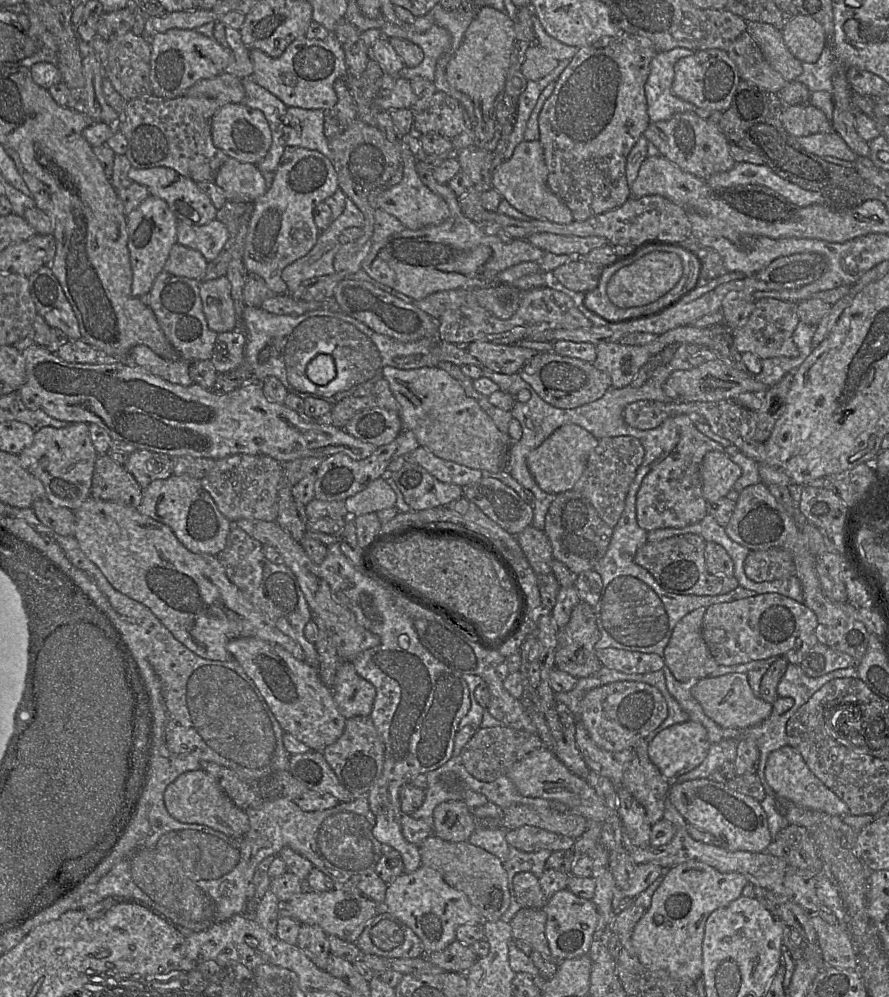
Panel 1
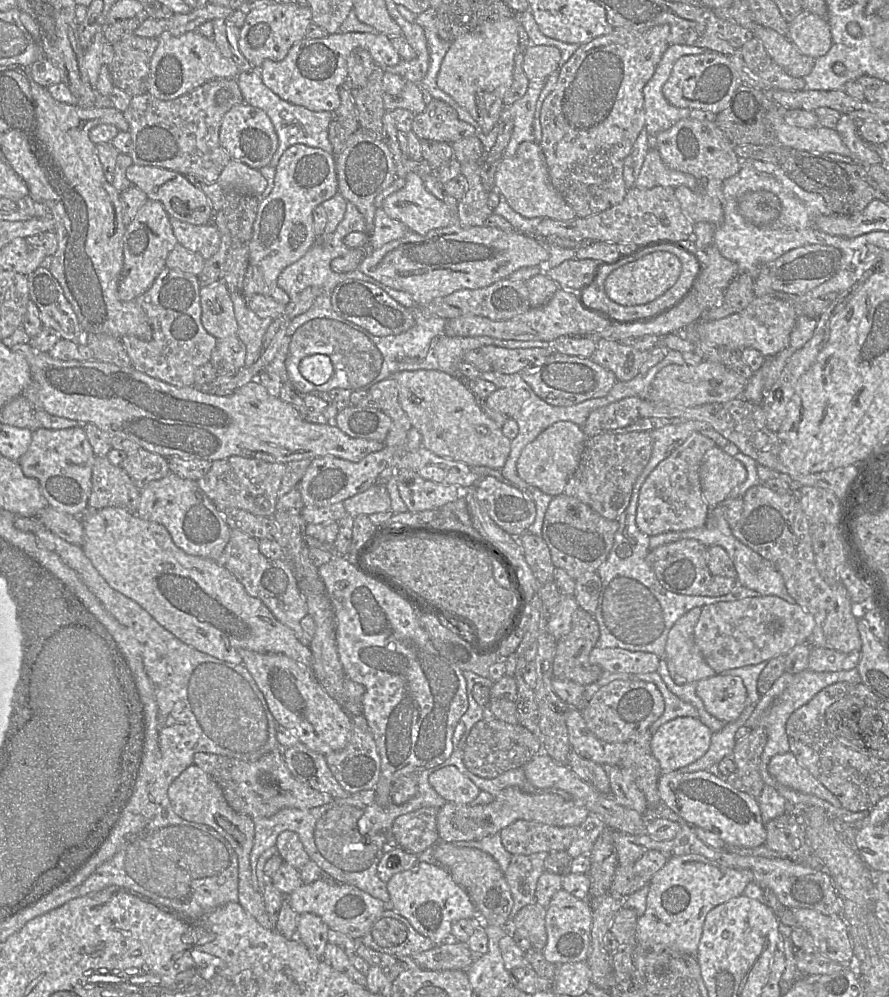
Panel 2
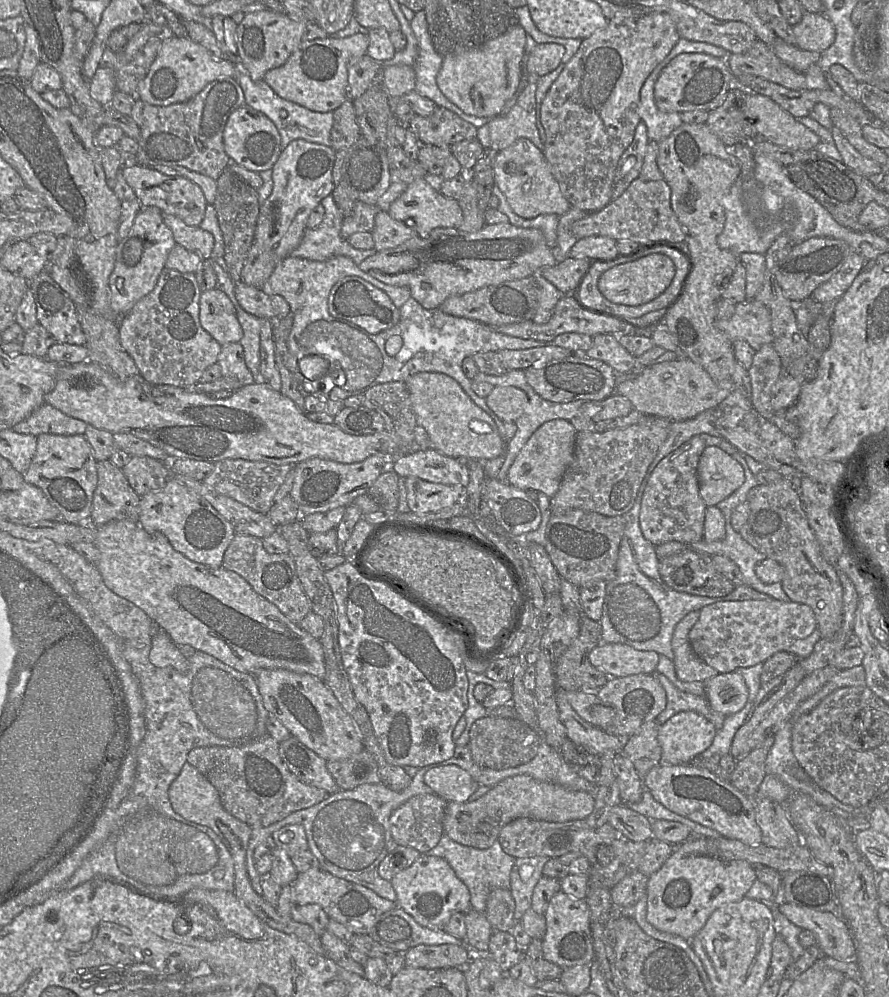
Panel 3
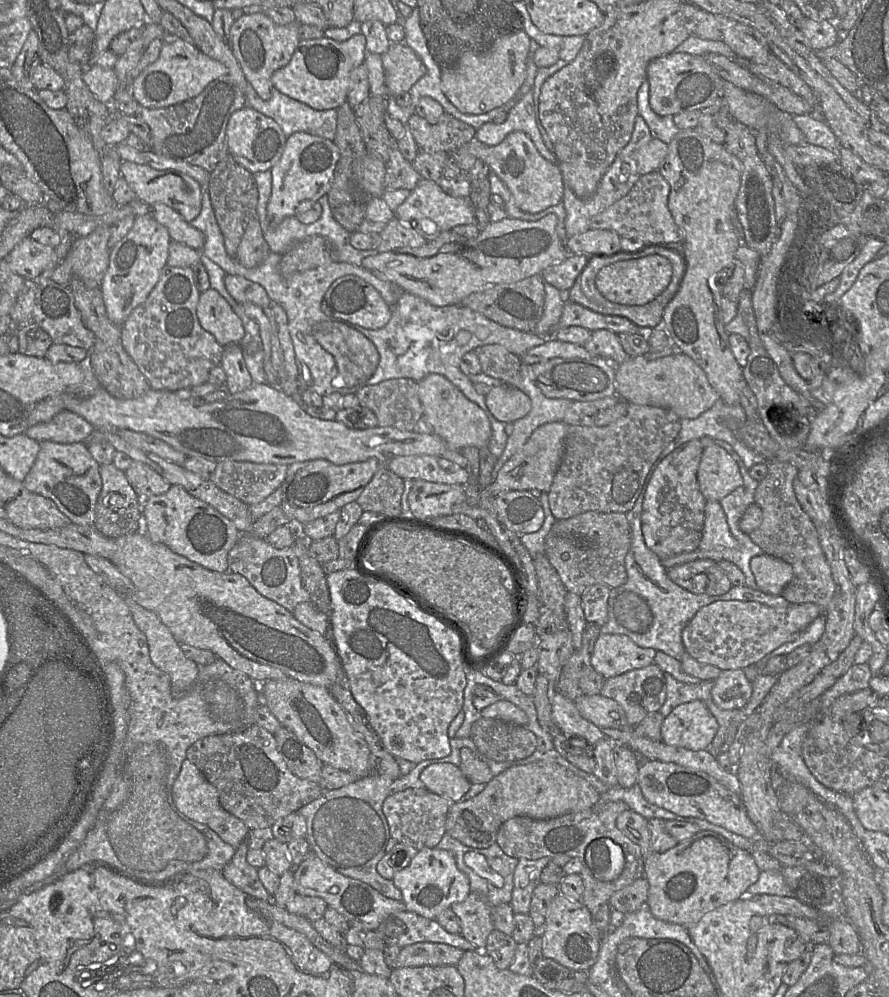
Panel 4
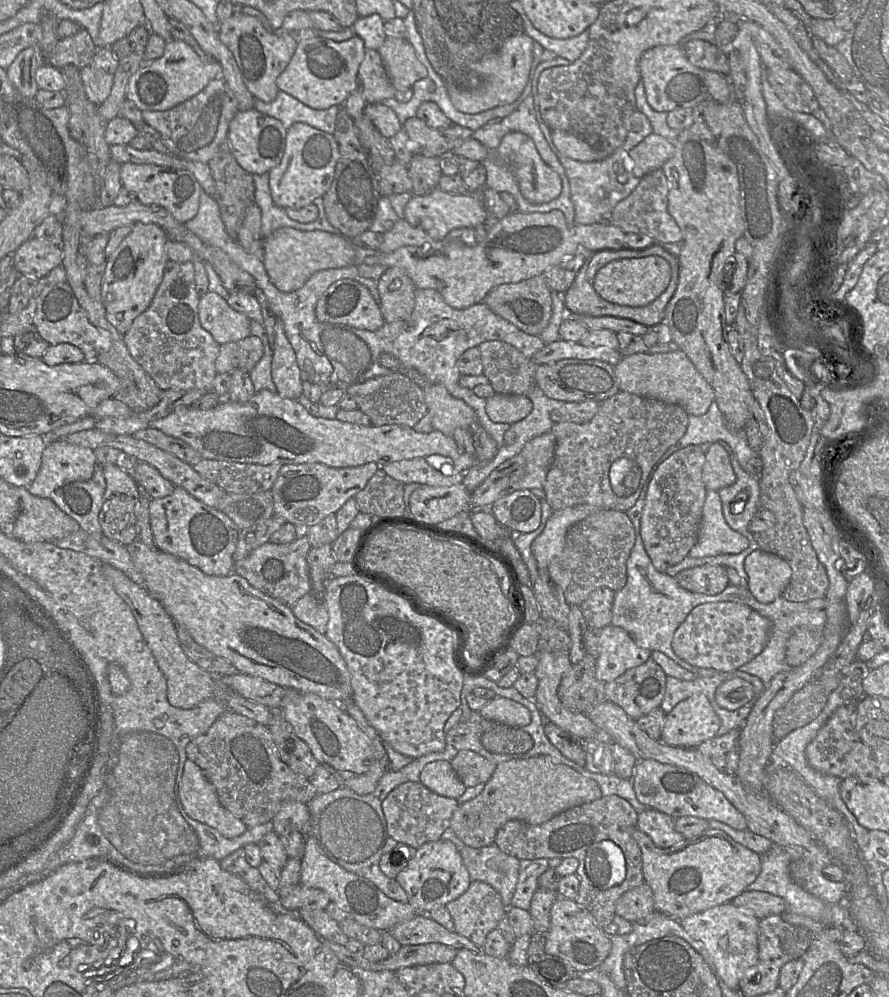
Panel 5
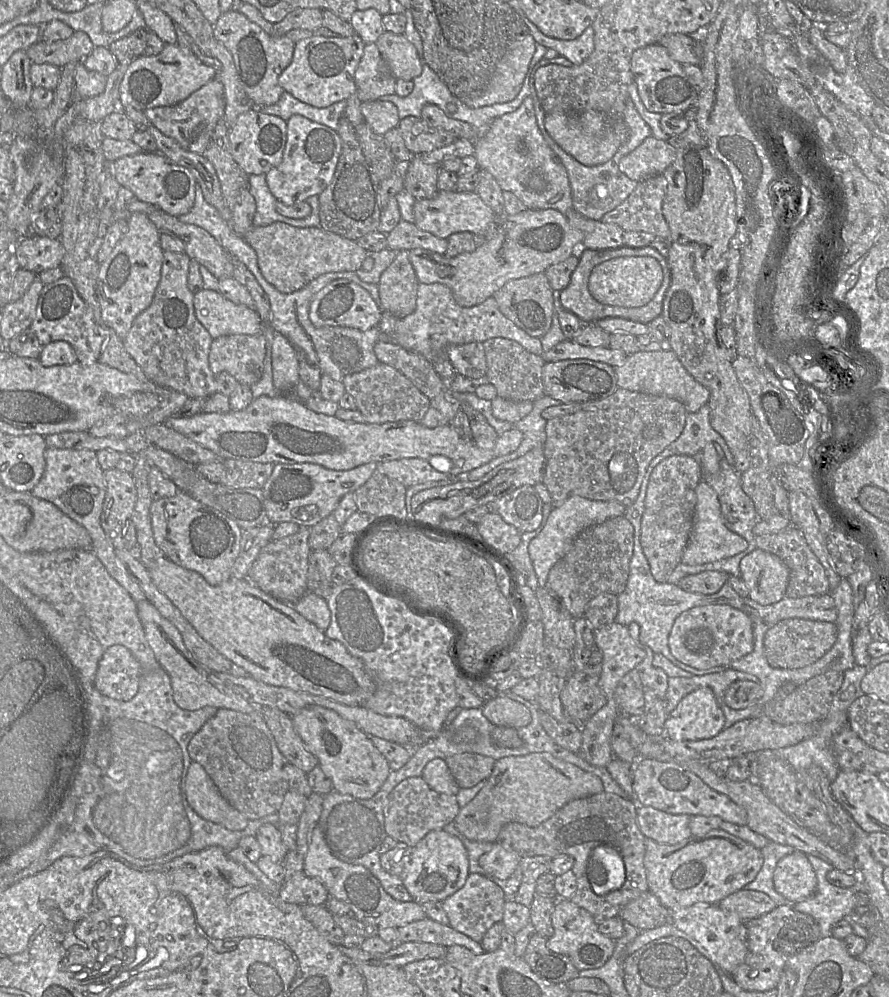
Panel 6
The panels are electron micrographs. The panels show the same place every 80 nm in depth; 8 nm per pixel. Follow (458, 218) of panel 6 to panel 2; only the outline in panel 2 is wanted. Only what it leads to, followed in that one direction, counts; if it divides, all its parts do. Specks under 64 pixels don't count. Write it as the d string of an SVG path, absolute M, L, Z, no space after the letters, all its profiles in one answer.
M410 172L404 180L404 187L382 203L381 208L390 218L402 222L410 232L420 235L455 223L455 213L425 188L419 175Z

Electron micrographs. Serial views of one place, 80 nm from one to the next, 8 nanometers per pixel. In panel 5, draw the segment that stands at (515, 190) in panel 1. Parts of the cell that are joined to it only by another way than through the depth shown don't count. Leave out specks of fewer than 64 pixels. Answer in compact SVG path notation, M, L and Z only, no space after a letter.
M521 132L506 134L499 146L494 150L485 147L478 140L470 138L456 146L451 151L451 154L463 156L479 163L485 159L495 159L504 164L512 171L518 182L521 194L530 203L547 203L557 198L561 193L562 181L559 174L543 161L533 140Z

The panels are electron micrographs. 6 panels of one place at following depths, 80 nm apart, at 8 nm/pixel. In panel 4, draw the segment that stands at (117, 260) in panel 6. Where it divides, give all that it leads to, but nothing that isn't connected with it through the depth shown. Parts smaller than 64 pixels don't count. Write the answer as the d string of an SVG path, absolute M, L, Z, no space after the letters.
M145 214L135 216L130 231L110 249L109 264L101 281L100 291L107 316L114 324L121 326L157 284L167 262L171 241L168 229L151 215Z

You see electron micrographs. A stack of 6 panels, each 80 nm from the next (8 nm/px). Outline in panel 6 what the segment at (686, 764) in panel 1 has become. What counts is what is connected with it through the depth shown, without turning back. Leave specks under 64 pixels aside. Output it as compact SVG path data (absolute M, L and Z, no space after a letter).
M708 687L686 695L669 714L664 735L674 741L709 739L724 729L725 716Z

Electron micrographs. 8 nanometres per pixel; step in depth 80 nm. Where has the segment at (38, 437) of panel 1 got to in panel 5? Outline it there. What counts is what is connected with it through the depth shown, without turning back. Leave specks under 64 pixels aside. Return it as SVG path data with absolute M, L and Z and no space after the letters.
M64 440L48 442L42 454L40 469L26 488L35 496L52 500L86 532L103 534L99 513L106 490L106 480L103 466L97 460L93 449L70 444Z

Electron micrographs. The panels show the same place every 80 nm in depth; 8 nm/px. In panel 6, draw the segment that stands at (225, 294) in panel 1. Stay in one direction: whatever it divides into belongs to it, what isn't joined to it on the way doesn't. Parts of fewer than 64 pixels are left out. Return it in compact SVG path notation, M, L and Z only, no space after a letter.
M202 289L193 295L195 316L215 339L224 335L257 335L263 330L263 321L255 309L235 304L218 291Z

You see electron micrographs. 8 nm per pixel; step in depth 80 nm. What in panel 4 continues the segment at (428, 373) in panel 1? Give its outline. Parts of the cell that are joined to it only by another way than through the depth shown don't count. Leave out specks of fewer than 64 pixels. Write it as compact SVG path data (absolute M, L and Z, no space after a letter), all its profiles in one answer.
M431 373L418 382L418 393L423 407L423 417L432 432L443 438L454 450L473 446L487 447L492 430L485 412L470 401L455 385L441 374Z

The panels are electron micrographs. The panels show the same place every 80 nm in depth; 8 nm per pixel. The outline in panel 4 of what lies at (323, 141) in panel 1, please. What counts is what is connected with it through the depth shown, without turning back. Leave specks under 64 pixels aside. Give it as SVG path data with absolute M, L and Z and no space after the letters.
M248 82L245 89L245 96L247 105L277 122L286 138L295 132L306 132L333 141L335 139L337 127L337 109L335 108L315 110L307 104L281 93L274 86L271 90L271 98L269 100L263 100Z

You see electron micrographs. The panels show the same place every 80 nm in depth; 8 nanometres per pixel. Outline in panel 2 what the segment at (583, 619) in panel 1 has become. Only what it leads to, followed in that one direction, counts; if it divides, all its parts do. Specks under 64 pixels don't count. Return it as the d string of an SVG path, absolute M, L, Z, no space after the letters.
M581 609L575 611L570 632L556 644L553 675L587 686L599 680L603 670L590 662L590 653L600 637L594 616Z

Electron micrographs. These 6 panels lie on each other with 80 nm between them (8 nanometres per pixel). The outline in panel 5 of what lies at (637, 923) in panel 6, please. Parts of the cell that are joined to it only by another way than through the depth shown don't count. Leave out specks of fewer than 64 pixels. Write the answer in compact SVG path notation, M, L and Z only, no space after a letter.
M647 883L625 892L616 902L616 914L631 923L643 922L653 912L654 897Z

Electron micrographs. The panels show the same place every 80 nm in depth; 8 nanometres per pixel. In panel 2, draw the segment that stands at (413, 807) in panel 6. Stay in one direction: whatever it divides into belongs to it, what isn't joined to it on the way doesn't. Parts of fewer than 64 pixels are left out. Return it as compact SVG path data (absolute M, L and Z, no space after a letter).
M422 807L399 815L390 829L392 840L406 851L421 854L440 839L437 831L437 812L435 807Z

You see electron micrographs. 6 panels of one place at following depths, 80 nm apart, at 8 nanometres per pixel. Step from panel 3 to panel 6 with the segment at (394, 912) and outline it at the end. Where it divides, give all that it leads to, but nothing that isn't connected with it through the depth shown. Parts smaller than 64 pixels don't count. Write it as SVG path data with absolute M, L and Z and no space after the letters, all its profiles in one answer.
M428 916L397 928L402 942L427 942L449 947L464 946L475 954L484 953L481 943L456 931L450 925L444 925Z

